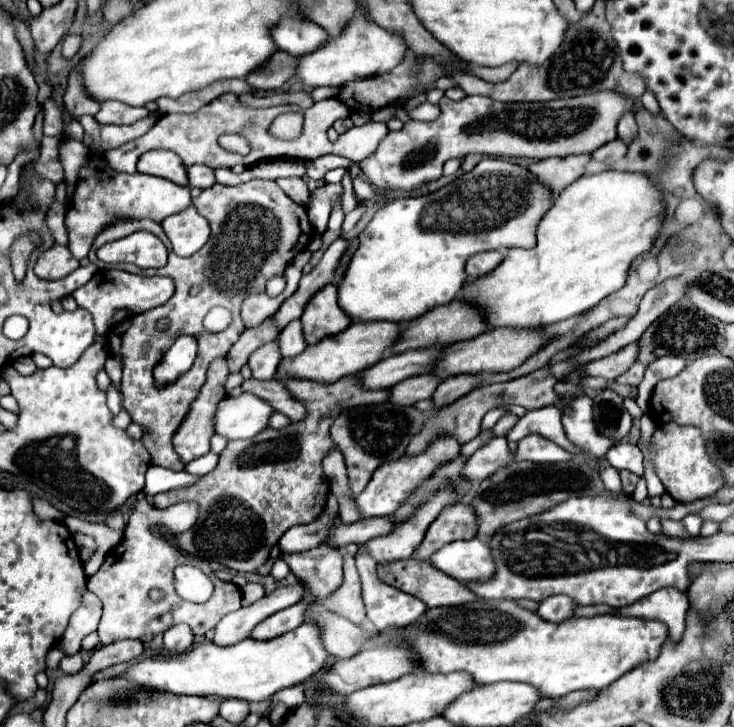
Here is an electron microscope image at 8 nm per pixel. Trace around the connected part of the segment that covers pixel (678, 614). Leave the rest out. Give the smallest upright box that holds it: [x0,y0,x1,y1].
[619,588,689,644]

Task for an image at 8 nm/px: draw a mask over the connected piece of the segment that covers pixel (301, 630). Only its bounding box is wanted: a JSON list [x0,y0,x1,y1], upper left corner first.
[123,622,329,702]

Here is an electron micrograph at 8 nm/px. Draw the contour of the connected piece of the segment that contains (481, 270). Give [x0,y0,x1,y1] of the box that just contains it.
[467,250,505,280]

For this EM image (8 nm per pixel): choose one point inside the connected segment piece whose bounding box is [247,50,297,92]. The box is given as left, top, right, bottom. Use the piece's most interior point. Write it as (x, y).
(282, 66)

